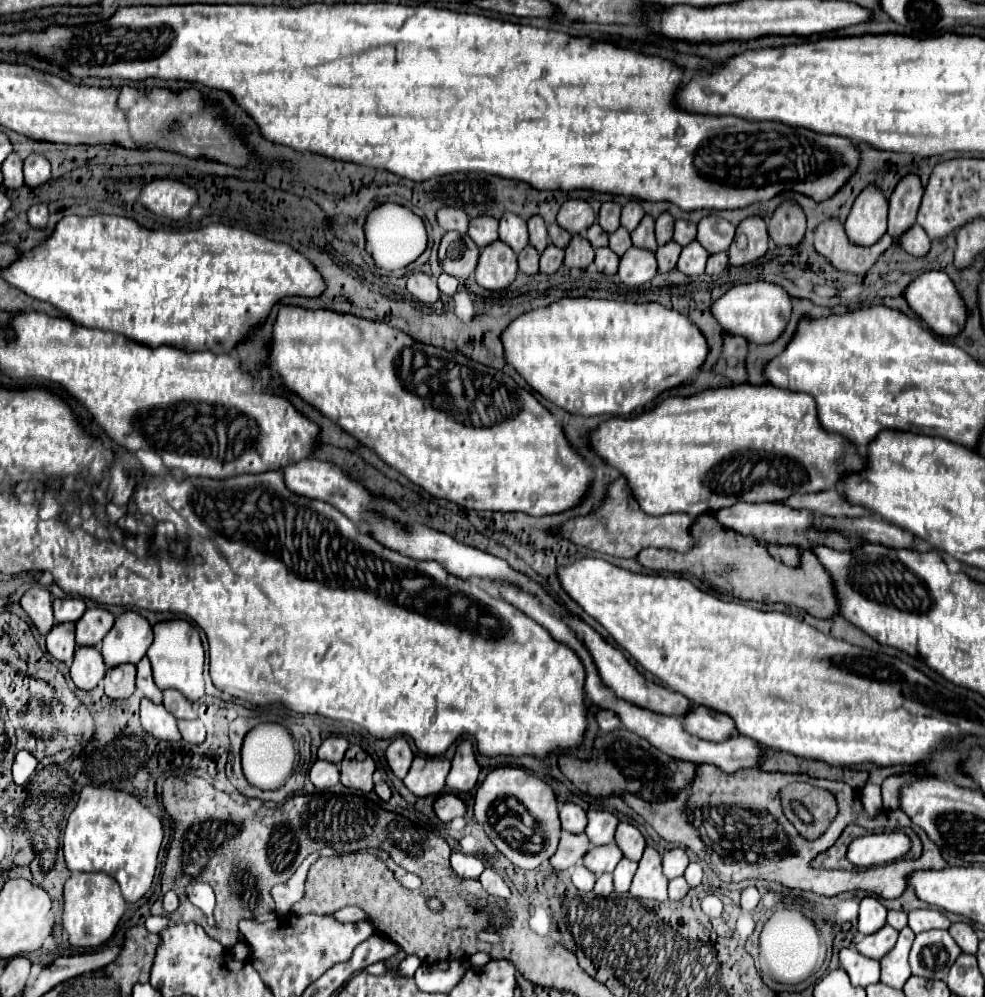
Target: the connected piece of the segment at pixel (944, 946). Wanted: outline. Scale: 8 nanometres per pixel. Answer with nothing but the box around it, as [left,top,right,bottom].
[909,929,961,981]

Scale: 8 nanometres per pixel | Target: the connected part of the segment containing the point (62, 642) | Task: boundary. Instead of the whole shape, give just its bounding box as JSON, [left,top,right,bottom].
[47,623,75,665]

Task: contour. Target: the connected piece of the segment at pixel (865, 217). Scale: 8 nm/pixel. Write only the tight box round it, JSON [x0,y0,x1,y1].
[845,187,887,247]

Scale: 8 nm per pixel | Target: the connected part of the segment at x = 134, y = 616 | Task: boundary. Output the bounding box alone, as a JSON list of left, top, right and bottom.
[101,611,153,669]

